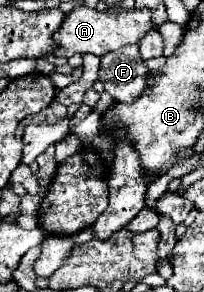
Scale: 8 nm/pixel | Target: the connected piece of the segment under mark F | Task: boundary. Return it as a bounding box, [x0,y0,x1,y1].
[99,45,149,103]

